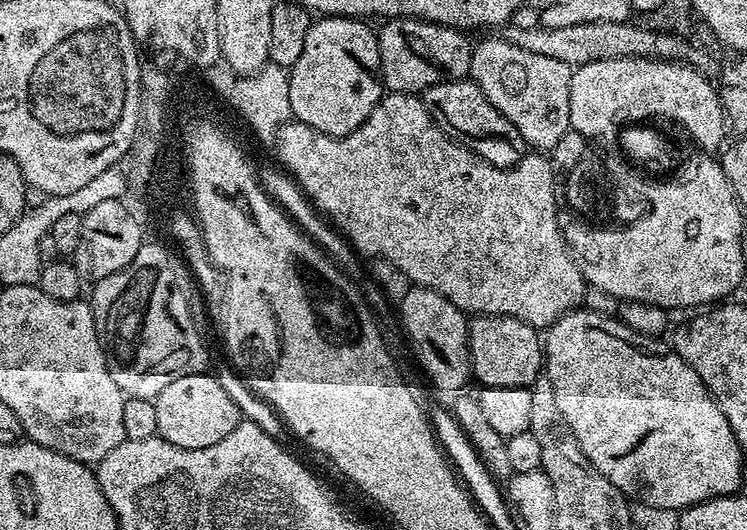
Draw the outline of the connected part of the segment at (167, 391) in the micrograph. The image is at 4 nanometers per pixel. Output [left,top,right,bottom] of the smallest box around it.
[154,371,242,450]

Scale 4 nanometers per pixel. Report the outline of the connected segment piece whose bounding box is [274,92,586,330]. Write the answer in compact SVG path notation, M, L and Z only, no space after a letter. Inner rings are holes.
M388 92L381 95L368 116L367 122L358 126L358 130L349 136L327 136L310 126L299 122L289 122L276 133L274 145L280 155L282 163L288 167L288 172L300 183L300 188L312 199L312 204L320 212L325 212L332 219L332 224L367 258L388 260L402 274L408 276L413 285L433 288L442 294L454 306L458 306L465 314L479 314L482 316L509 316L526 322L537 330L547 329L560 316L567 312L579 309L584 298L586 281L576 265L576 259L568 251L564 242L564 235L558 226L558 205L554 198L554 174L552 161L544 154L525 154L513 168L496 168L486 162L470 149L463 148L454 140L449 140L448 135L436 125L434 118L426 110L423 99L419 95L410 93Z

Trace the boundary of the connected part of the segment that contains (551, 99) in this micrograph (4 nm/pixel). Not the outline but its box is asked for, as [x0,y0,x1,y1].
[470,38,574,150]

